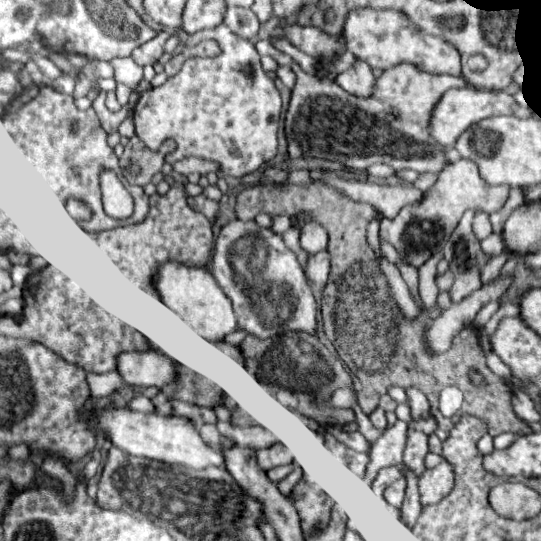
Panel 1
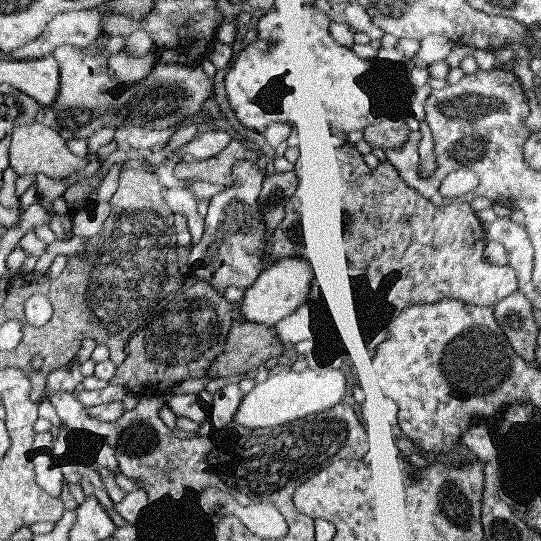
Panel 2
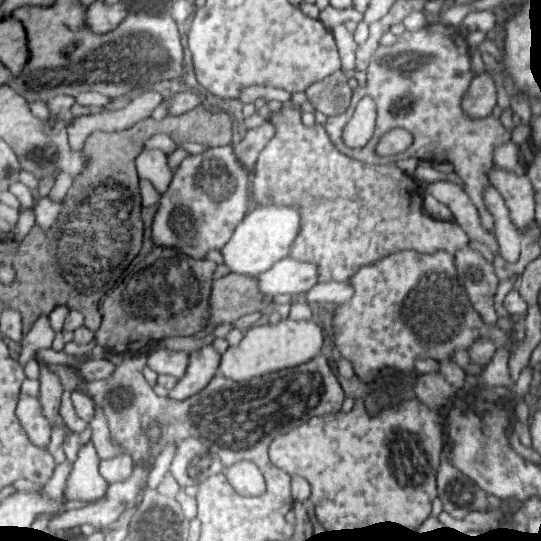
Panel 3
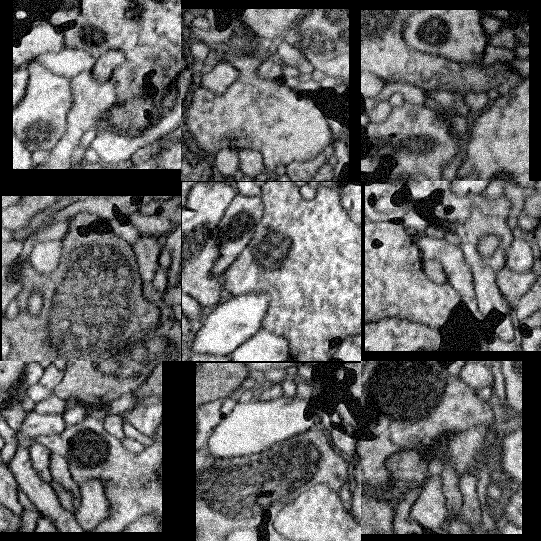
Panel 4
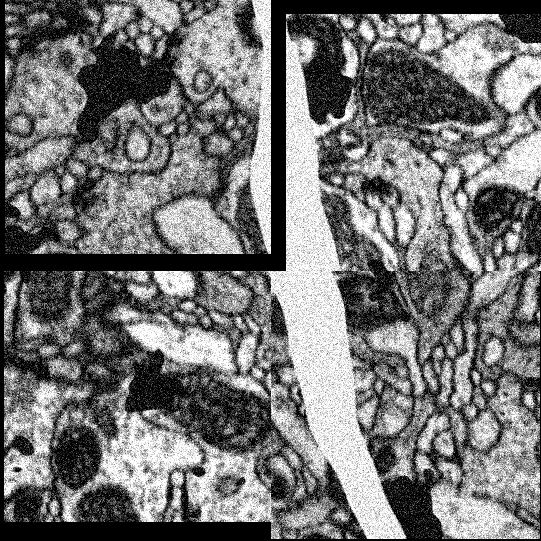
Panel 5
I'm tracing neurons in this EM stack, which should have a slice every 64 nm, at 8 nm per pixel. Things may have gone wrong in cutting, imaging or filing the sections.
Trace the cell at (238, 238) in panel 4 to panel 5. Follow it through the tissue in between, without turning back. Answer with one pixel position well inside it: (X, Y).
(216, 144)

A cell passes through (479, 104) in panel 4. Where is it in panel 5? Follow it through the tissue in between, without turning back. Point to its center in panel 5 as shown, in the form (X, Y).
(30, 22)

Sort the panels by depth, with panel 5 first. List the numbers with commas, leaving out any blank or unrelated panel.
5, 1, 3, 2, 4

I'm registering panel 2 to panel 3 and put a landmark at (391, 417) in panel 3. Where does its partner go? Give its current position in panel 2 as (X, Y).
(438, 462)

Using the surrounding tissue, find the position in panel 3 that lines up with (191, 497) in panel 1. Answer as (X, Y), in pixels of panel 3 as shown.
(250, 404)

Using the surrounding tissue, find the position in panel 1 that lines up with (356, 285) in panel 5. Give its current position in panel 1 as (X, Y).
(286, 346)

